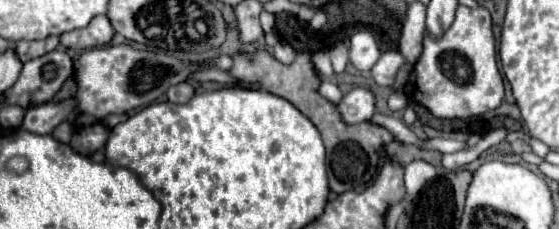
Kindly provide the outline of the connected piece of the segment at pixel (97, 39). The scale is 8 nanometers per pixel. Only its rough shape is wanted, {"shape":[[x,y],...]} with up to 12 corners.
{"shape":[[95,16],[85,28],[61,34],[69,50],[109,44],[113,28],[107,16]]}

